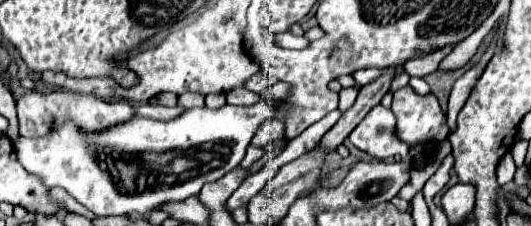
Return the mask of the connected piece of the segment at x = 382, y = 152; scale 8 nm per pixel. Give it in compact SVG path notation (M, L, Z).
M377 105L367 117L351 131L351 143L375 159L403 157L409 153L409 145L395 137L395 115L391 109Z

